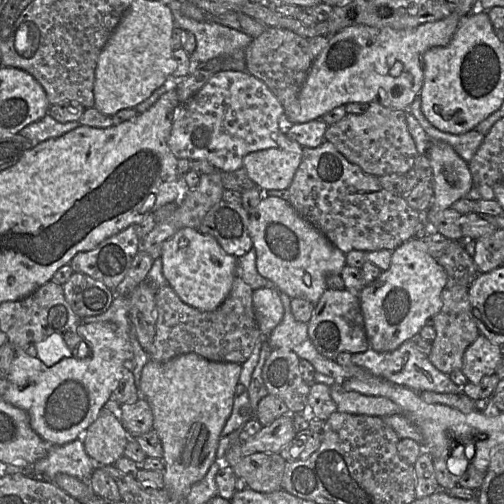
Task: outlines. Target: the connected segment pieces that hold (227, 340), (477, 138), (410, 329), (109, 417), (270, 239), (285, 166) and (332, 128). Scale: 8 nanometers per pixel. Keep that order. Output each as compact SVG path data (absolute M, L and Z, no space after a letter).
M236 276L231 290L222 304L216 310L207 312L183 302L170 286L157 288L156 334L153 345L149 350L150 359L159 363L165 363L182 354L196 353L210 361L232 362L242 365L250 357L256 342L261 340L263 335L255 318L253 291L251 286L241 277Z
M419 95L416 96L414 102L411 104L410 112L419 121L432 141L442 141L449 144L466 162L469 162L473 158L484 140L485 135L481 134L476 128L464 134L457 135L441 131L434 127L422 112Z
M410 239L392 251L390 267L359 293L364 328L370 348L391 352L417 335L442 307L442 291L448 281L445 269L423 251L423 241Z
M103 408L81 440L93 461L98 466L104 466L115 465L124 456L130 437L121 420Z
M262 197L257 207L248 213L249 233L253 249L256 252L256 265L260 275L273 282L280 291L286 293L290 298L303 298L316 305L323 292L328 288L326 276L329 274L340 275L346 265L346 254L282 198Z
M283 128L279 132L278 147L248 153L243 158L243 167L260 189L288 189L302 155L303 147L290 139Z
M368 103L369 108L362 114L347 115L329 125L325 132L325 139L330 141L348 161L359 166L365 173L380 177L387 174L407 174L413 167L415 158L419 154L411 136L406 120L406 111L386 107L380 103Z

